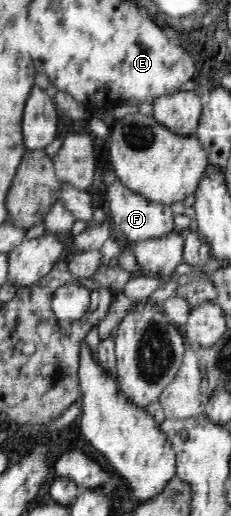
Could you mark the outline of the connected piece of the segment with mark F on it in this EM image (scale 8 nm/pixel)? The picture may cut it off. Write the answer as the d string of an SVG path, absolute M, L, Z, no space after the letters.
M108 170L103 176L103 182L107 189L108 207L111 210L116 233L123 241L146 241L151 238L163 238L169 236L175 230L174 214L170 206L160 202L151 202L139 194L128 192L114 173Z

